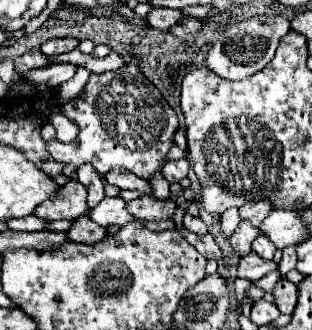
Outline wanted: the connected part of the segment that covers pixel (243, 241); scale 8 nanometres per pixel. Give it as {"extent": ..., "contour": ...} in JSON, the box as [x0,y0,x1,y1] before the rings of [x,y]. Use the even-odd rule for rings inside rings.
{"extent":[230,221,260,257],"contour":[[[240,221],[240,225],[238,225],[238,229],[234,231],[234,235],[230,237],[230,245],[232,245],[232,249],[236,251],[236,255],[238,257],[244,257],[244,255],[250,255],[250,245],[252,245],[252,241],[254,241],[254,237],[258,235],[260,231],[258,229],[254,229],[250,223],[246,223],[246,221]]]}

